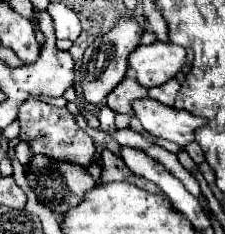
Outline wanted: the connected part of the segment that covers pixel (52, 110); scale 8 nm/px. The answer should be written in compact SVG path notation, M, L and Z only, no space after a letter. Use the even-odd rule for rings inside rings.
M29 98L20 105L17 120L20 123L20 139L28 141L32 151L46 153L54 159L66 159L70 163L78 163L82 167L88 167L92 161L92 155L96 151L94 141L90 135L86 135L78 125L72 113L66 107L52 107L46 103L40 103L38 99Z

